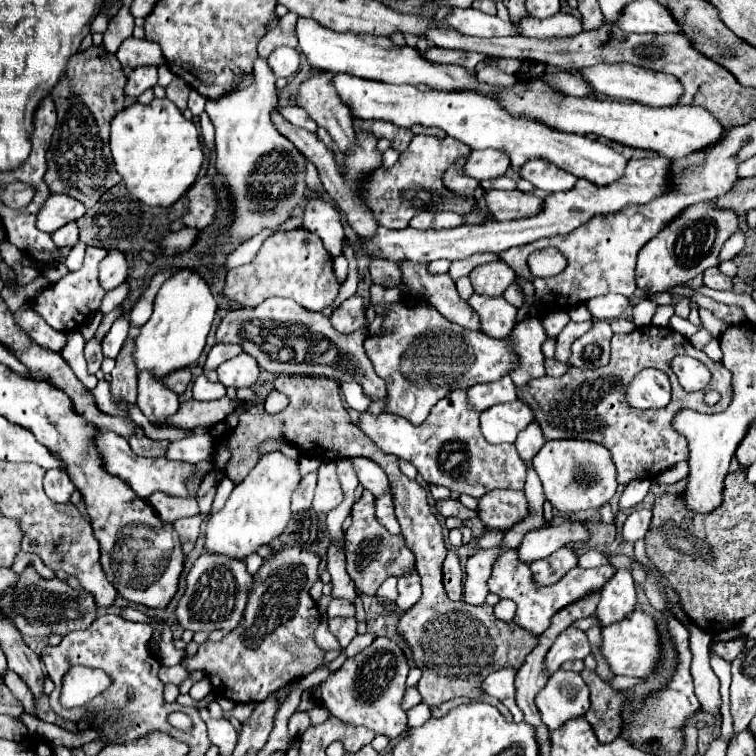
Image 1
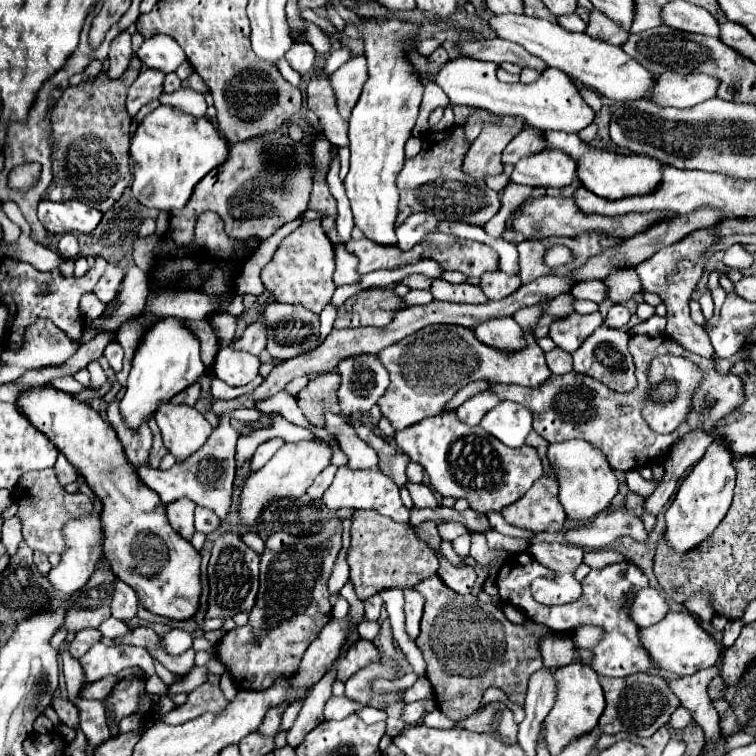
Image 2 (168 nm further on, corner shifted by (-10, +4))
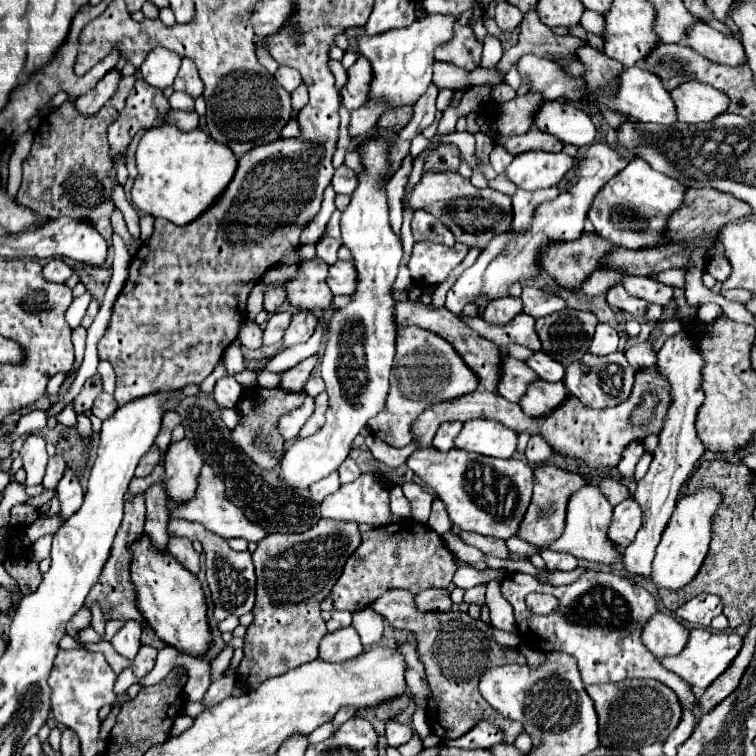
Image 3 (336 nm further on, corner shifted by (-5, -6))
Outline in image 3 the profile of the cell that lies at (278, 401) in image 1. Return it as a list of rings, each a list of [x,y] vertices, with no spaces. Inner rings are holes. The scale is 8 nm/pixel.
[[[170,519],[168,523],[168,533],[196,539],[202,543],[204,553],[206,553],[206,579],[210,585],[212,601],[214,601],[214,617],[216,621],[224,621],[228,615],[244,615],[250,613],[254,607],[254,587],[256,587],[256,577],[254,577],[254,565],[252,557],[248,551],[238,553],[234,551],[226,539],[222,539],[216,533],[210,533],[206,527],[194,521],[182,521],[182,519]]]

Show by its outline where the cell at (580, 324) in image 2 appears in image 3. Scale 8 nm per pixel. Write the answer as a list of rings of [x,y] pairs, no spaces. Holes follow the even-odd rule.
[[[564,309],[560,313],[536,319],[536,331],[542,341],[542,351],[548,353],[552,359],[560,361],[562,365],[582,359],[582,355],[590,347],[590,339],[594,335],[596,323],[598,319],[594,313],[584,313],[584,311],[574,311],[574,309]]]

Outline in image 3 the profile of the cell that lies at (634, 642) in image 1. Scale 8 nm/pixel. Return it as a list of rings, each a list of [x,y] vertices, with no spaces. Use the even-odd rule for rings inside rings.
[[[690,629],[688,643],[684,645],[684,649],[674,657],[662,657],[660,663],[666,669],[670,669],[672,673],[680,675],[688,685],[706,689],[732,663],[732,659],[738,655],[740,647],[742,647],[742,637],[740,635],[734,635],[734,633],[732,635],[710,633],[706,629]]]

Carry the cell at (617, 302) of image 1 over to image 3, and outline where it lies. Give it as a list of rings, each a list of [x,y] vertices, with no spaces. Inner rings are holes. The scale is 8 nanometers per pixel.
[[[598,323],[592,345],[590,345],[590,353],[594,355],[614,353],[618,349],[618,341],[620,341],[620,335],[610,323]]]

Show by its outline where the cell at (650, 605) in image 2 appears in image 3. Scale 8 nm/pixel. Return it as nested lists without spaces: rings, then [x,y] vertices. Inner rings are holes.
[[[658,611],[646,621],[642,629],[642,643],[660,659],[666,655],[676,655],[676,651],[686,645],[686,635],[688,629],[682,623]]]

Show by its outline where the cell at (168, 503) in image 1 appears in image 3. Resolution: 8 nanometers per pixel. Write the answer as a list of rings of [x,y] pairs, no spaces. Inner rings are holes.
[[[170,535],[170,541],[168,541],[168,547],[166,547],[180,563],[184,563],[186,567],[190,567],[190,571],[196,575],[198,573],[198,553],[192,549],[192,543],[190,539],[186,537],[176,537],[176,535]]]

